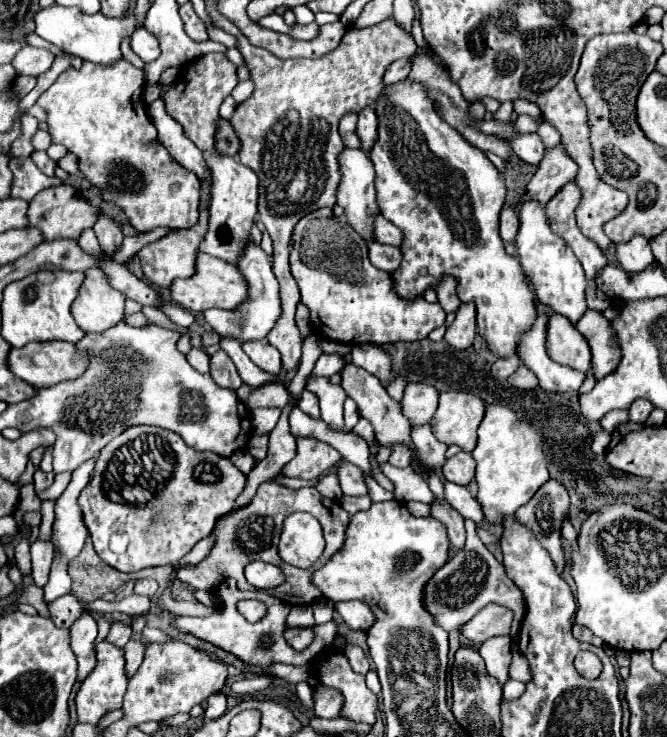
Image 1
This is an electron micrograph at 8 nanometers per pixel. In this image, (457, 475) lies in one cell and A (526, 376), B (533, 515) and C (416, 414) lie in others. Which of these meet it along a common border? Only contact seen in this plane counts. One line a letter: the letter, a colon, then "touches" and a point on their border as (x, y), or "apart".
A: apart
B: apart
C: apart

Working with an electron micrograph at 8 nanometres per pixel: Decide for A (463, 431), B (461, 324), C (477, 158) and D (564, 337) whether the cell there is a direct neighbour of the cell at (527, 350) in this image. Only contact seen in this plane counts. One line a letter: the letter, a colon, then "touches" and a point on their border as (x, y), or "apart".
A: apart
B: apart
C: touches (527, 333)
D: touches (552, 358)

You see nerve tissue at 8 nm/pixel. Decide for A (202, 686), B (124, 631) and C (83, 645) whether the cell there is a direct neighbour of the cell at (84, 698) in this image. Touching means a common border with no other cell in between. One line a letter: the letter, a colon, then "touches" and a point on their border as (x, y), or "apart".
A: touches (124, 694)
B: touches (113, 643)
C: touches (95, 665)

